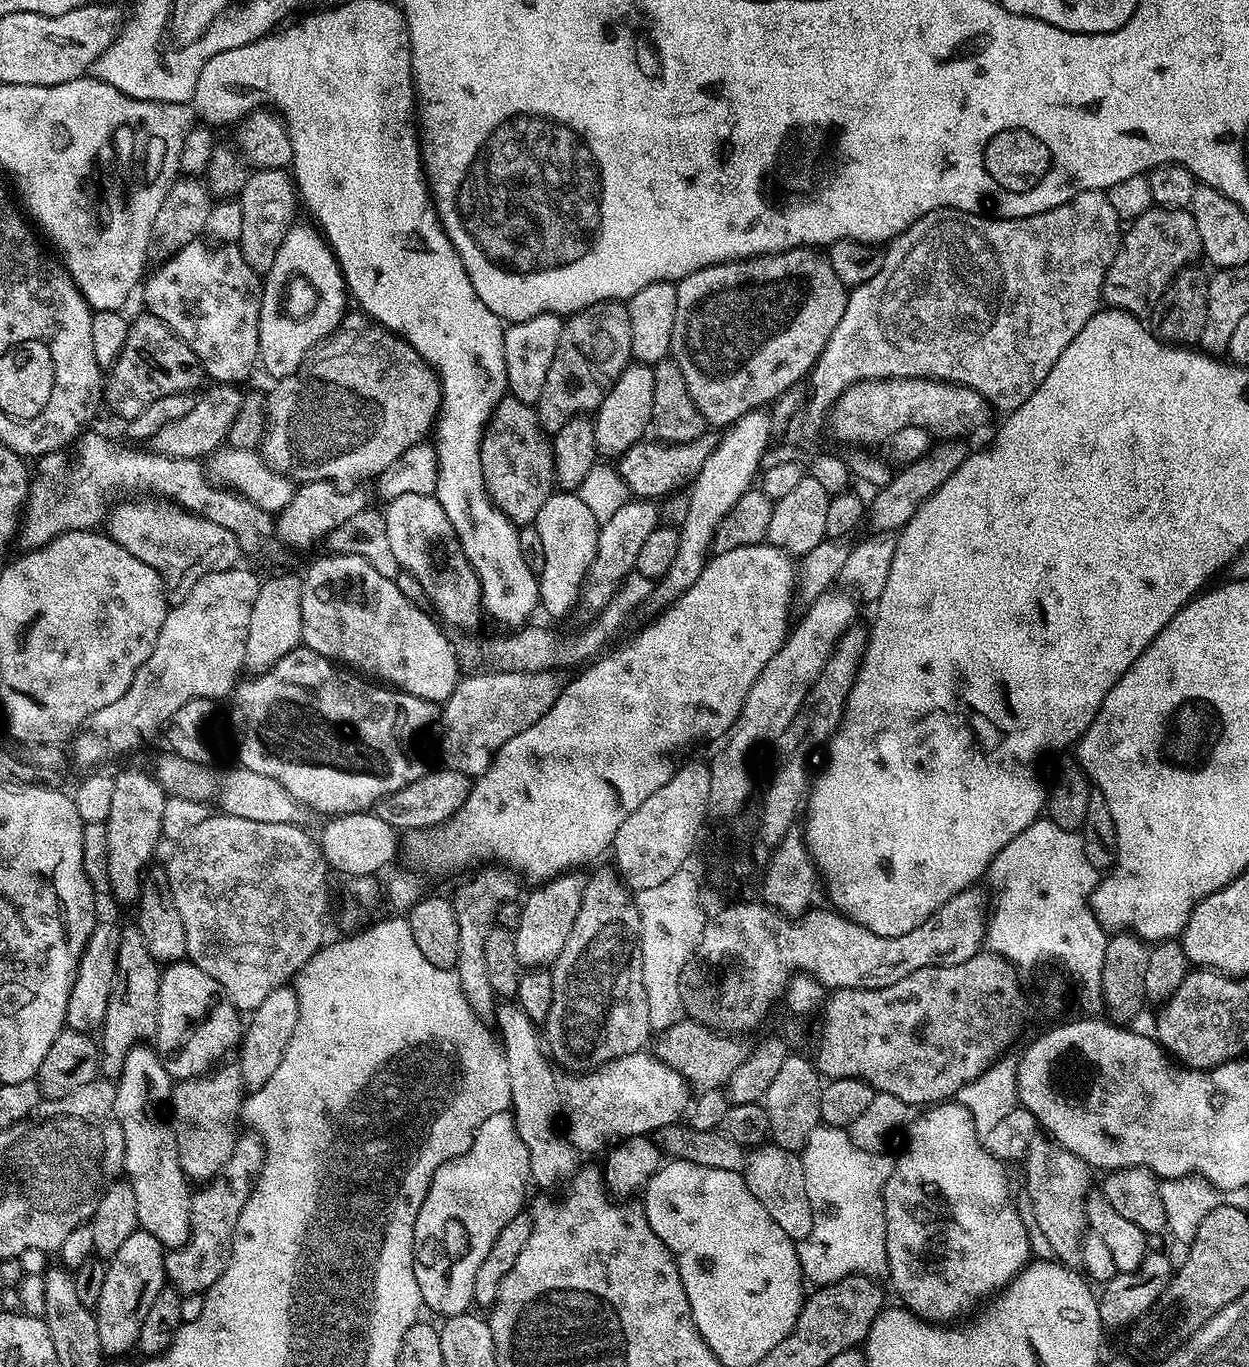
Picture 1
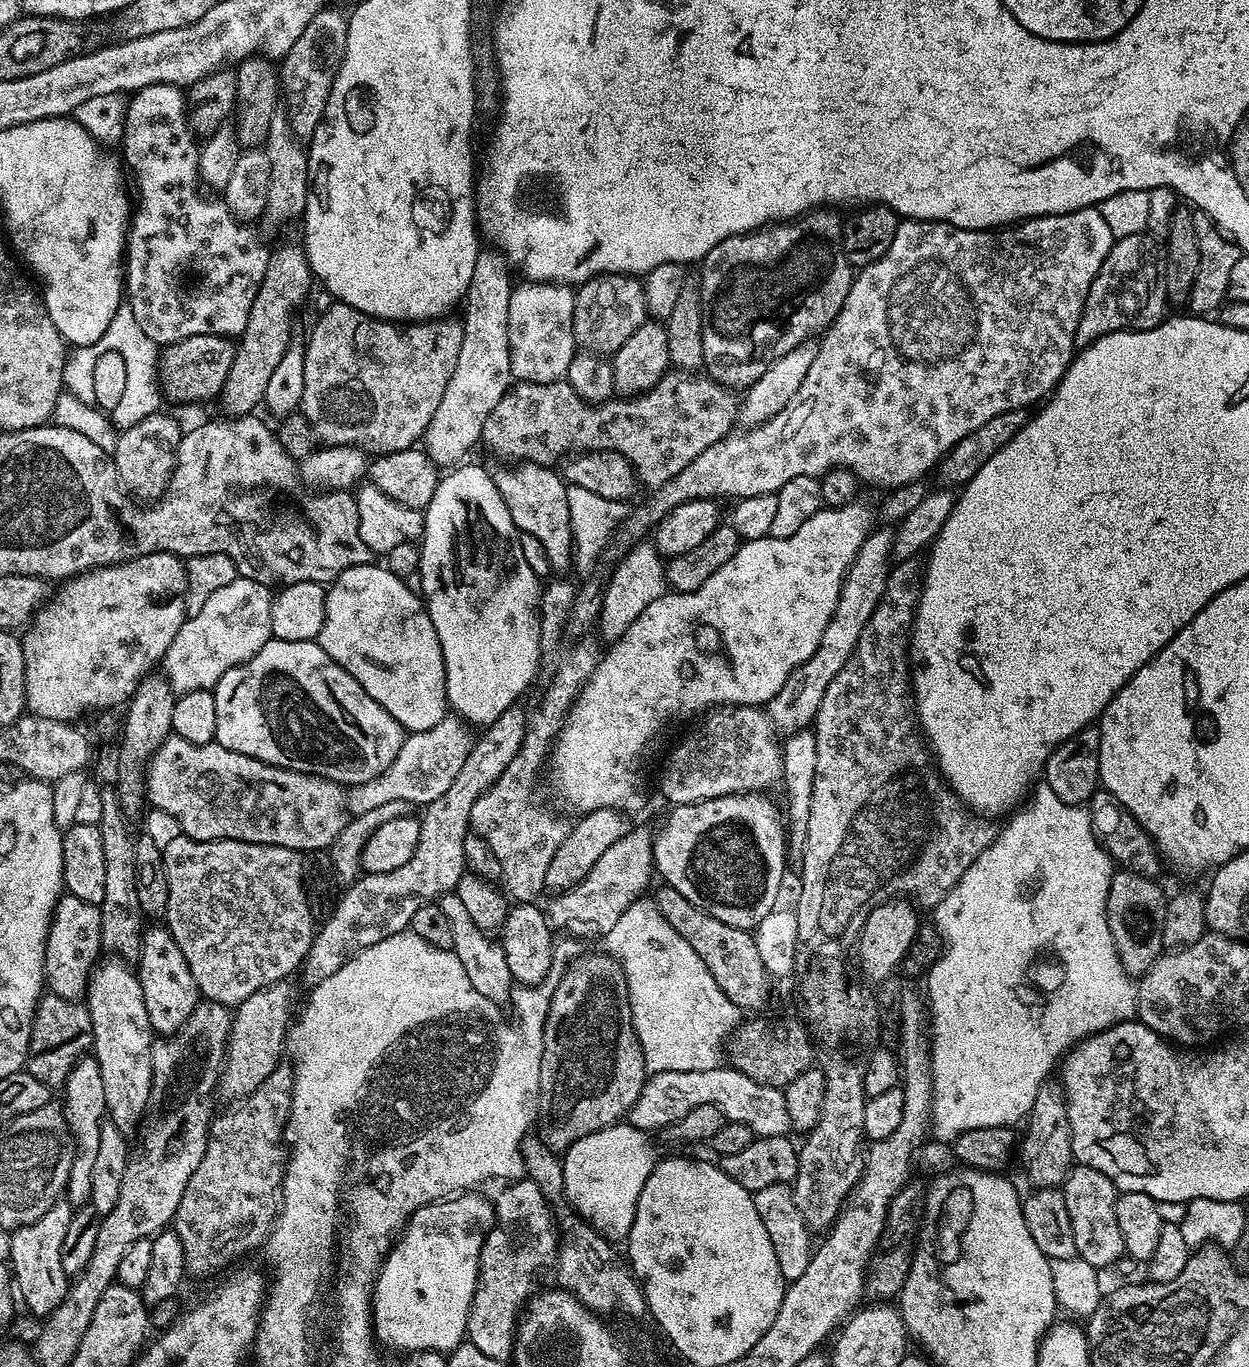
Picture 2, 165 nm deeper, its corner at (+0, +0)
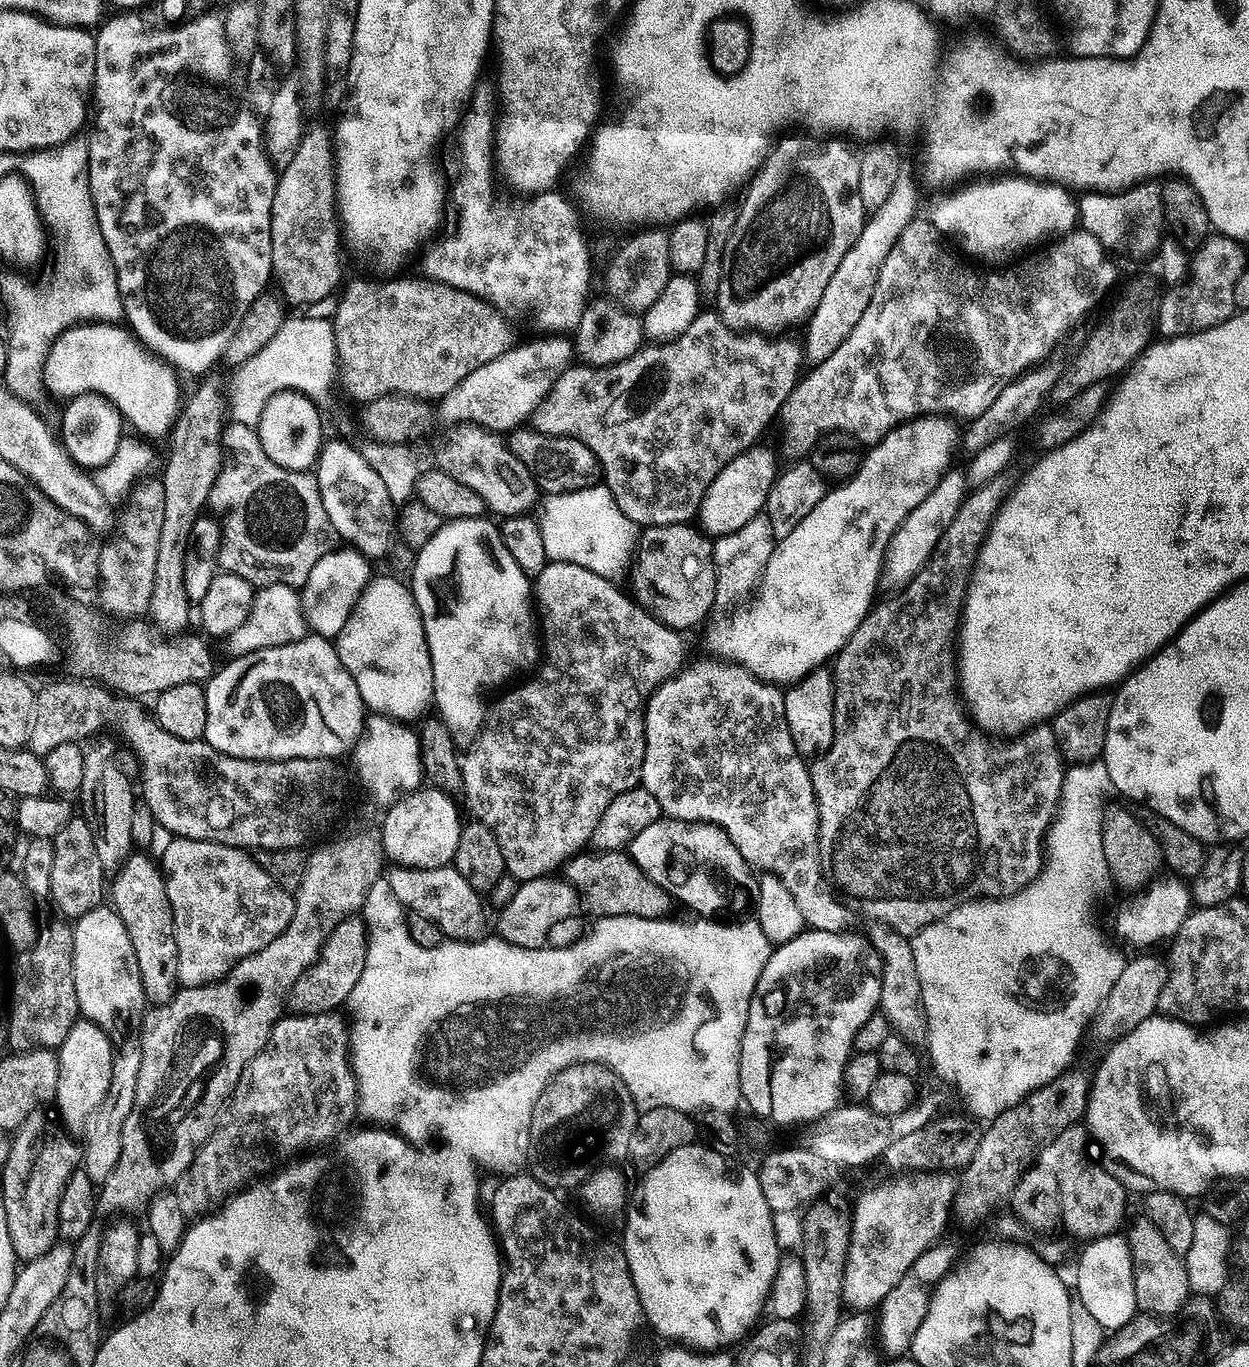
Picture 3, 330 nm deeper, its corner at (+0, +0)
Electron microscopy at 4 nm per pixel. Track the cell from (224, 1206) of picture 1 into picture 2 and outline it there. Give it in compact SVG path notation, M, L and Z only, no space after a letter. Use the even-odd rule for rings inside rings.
M279 1066L256 1090L248 1096L233 1099L227 1105L229 1108L213 1119L208 1130L206 1154L202 1154L198 1170L190 1174L190 1182L186 1182L186 1190L182 1190L182 1202L178 1202L174 1221L189 1277L208 1276L243 1252L259 1249L265 1243L278 1211L280 1185L284 1182L284 1168L288 1164L285 1129L291 1105L292 1068Z

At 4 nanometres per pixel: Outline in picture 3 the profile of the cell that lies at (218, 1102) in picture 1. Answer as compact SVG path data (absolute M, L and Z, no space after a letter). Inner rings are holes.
M348 917L331 931L319 956L296 980L289 992L287 1005L291 1013L308 1015L335 1011L347 1001L365 968L368 930L361 917Z

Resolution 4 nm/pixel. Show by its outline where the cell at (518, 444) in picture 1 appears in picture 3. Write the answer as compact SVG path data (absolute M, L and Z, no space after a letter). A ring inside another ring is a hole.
M702 310L696 315L694 322L690 322L690 326L686 326L686 330L682 330L682 334L678 334L678 338L645 343L635 354L622 362L614 362L601 368L594 368L583 362L569 366L556 379L552 388L532 411L531 427L542 434L550 434L551 436L572 436L575 440L580 440L586 446L590 446L590 450L600 461L603 483L612 492L614 499L620 502L621 508L630 509L632 520L637 526L653 528L663 524L687 524L697 515L704 491L710 486L710 482L714 482L714 478L720 473L722 466L726 466L741 452L747 452L759 441L756 439L763 434L764 427L771 420L773 423L779 417L780 407L788 401L789 394L793 392L801 379L801 345L797 341L795 344L792 340L784 339L788 338L773 338L771 335L759 332L735 332L726 326L726 322L722 322L719 312Z

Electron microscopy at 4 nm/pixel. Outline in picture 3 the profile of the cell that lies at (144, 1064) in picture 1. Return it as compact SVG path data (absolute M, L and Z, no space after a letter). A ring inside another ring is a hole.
M101 906L86 914L75 917L72 930L72 969L74 970L74 990L78 994L78 1006L81 1017L94 1022L113 1041L120 1039L128 1031L139 1029L146 1011L146 1001L142 990L142 974L138 974L138 957L134 954L134 946L130 943L130 934L126 934L126 926L122 926L122 918L111 906Z

